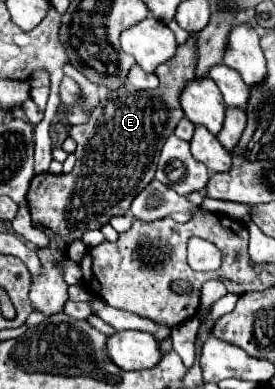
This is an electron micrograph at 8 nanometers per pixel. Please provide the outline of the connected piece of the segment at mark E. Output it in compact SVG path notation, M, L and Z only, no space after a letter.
M196 34L180 44L174 58L160 64L156 74L160 74L160 86L156 90L132 90L128 94L122 94L122 88L114 90L108 100L96 106L90 122L80 124L78 136L90 136L90 142L78 142L78 164L70 174L44 172L34 176L30 184L26 202L32 214L32 224L44 230L52 242L50 248L38 250L44 274L40 278L32 278L30 288L32 308L44 316L62 312L68 300L68 284L54 266L54 262L62 258L58 250L66 248L70 240L82 238L86 230L102 228L110 216L126 216L132 198L136 198L136 194L140 194L140 190L144 190L154 178L160 150L166 138L174 132L178 120L184 116L178 94L196 76Z

